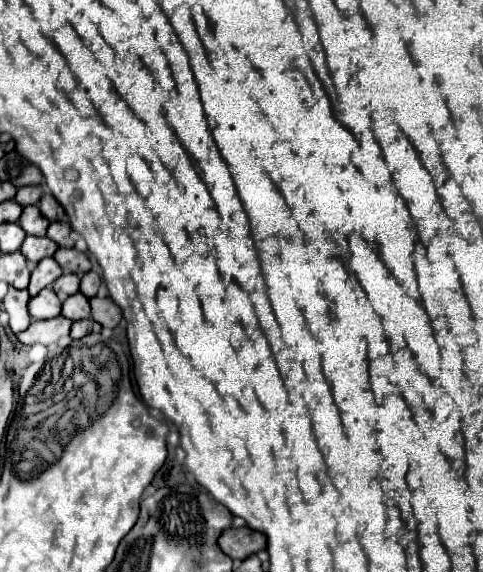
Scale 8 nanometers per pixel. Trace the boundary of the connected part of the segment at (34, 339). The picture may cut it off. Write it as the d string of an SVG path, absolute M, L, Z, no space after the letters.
M59 315L55 319L45 319L45 321L33 321L25 331L17 333L17 339L23 345L33 345L33 343L43 343L43 345L53 345L57 343L63 335L69 335L71 323L67 317Z

